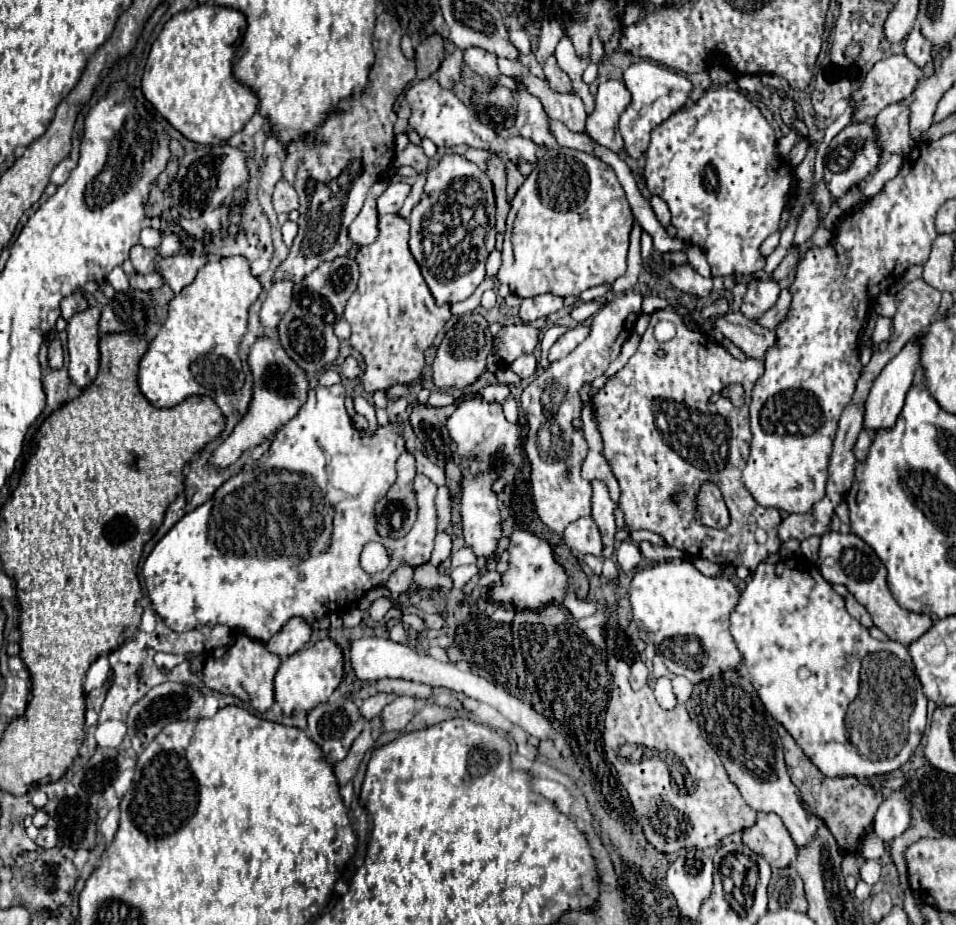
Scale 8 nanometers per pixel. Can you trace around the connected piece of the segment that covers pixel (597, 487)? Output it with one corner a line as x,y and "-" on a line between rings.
593,481
593,519
601,531
603,539
603,559
609,559
615,553
615,509
617,505
609,499
607,487
601,481

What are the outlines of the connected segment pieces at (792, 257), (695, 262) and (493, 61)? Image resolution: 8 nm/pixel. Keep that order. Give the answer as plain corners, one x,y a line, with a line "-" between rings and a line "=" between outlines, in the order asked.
793,247
785,257
783,257
783,261
779,263
779,267
773,271
773,281
781,281
781,279
785,279
793,269
795,269
795,265
797,265
797,261
799,261
799,249
797,247
=
687,245
685,255
687,255
689,263
693,265
693,269
695,269
697,273
701,273
703,277
709,277
709,275
711,275
711,273
709,273
709,263
707,263
707,257
705,257
705,253
703,253
699,247
695,247
695,245
=
469,47
463,53
463,61
465,65
469,65
475,73
485,75
491,85
499,85
499,69
497,69
497,57
485,49
479,47

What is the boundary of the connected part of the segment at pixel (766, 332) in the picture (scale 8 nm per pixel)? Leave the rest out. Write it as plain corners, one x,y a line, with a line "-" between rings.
729,311
717,319
713,325
731,339
747,357
763,359
765,351
773,345
775,335
771,329
763,329
757,321
747,319
741,311

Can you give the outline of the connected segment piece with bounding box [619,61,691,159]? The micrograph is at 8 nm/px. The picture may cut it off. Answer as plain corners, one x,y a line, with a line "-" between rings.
639,61
629,65
623,73
623,83
631,91
631,103
619,117
619,129
625,143
623,151
629,157
639,159
639,155
643,155
649,145
651,129
661,125
671,113
675,113
687,103
691,93
691,83
681,73
675,73
667,67
659,67
657,63
651,63
651,61

